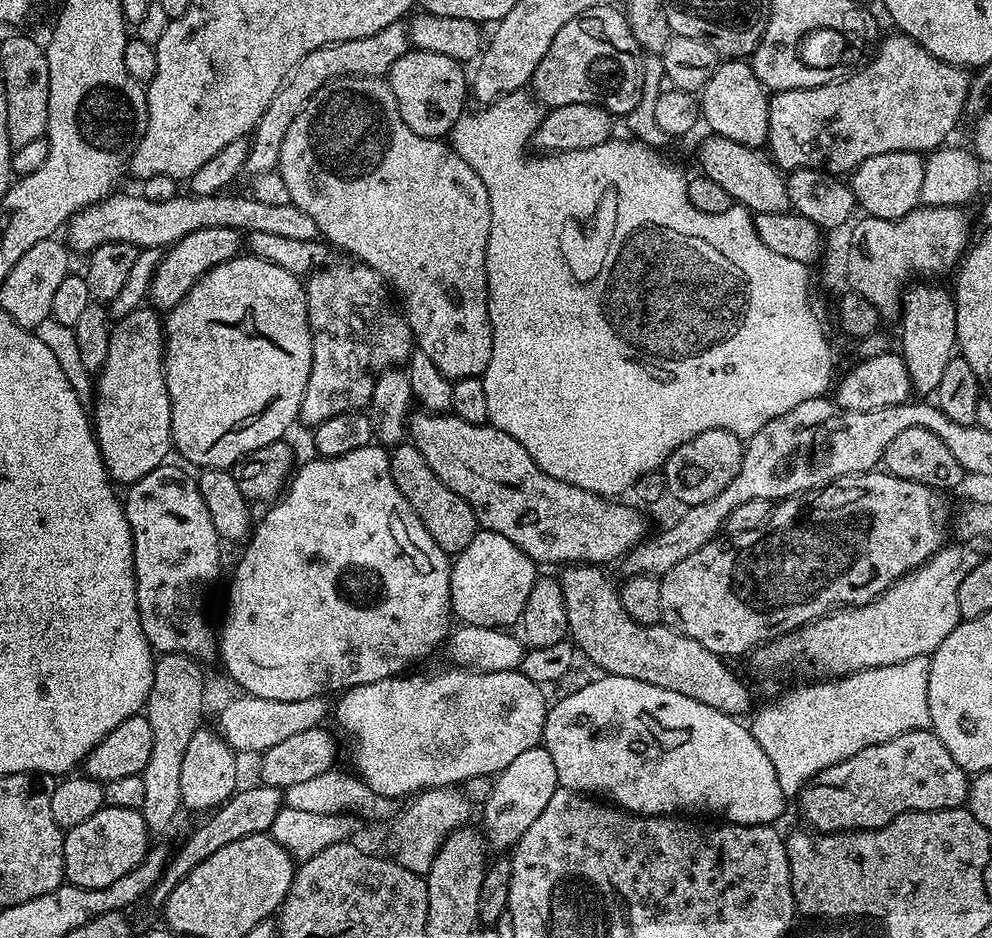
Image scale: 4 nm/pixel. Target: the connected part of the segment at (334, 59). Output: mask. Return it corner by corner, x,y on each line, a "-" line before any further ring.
401,22
386,26
386,30
378,30
378,34
366,34
366,38
346,38
346,42
330,42
326,46
318,46
318,50
310,50
286,78
282,78
282,86
274,93
270,106
266,106
266,114
258,118
255,128
250,133
248,157
243,171
255,178
267,172
277,171
282,141
286,138
286,130
290,130
290,120
306,106
306,102
322,86
343,76
378,76
387,77
388,71
410,50
408,25

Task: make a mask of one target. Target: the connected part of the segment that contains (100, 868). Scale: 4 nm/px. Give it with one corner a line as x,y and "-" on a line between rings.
100,808
94,818
86,818
82,826
67,829
64,838
64,875
67,883
77,884
83,888
101,888
110,886
110,882
118,882
122,874
130,874
143,862
150,851
150,833
142,813
121,808

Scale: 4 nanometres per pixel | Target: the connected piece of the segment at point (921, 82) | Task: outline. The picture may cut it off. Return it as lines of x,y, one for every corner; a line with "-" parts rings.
895,35
885,40
883,37
875,49
876,57
872,61
869,59
859,70
831,84
823,84
821,88
786,90
775,93
769,99
770,130
766,148
777,168
788,174
800,168
812,168
829,174
848,174
874,154
927,154
947,141
944,139
955,130
956,123
964,116
969,73
957,64
947,64
934,58
909,36

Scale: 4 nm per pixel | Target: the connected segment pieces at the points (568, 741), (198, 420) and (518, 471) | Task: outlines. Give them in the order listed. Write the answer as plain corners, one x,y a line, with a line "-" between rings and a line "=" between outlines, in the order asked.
604,674
599,678
594,678
578,694
557,699
548,709
542,746
554,762
559,787
566,788
570,792
595,794
597,797
611,802
615,807
622,808
625,812
631,812
634,816
674,816
696,814
692,812
709,812
712,815
709,817
719,818
730,824
772,826
777,823
775,820
784,812
786,797
782,786
778,786
778,774
774,774
774,766
770,766
770,758
766,758
766,750
762,750
762,746
758,746
758,742
752,737
752,729
747,723
741,722
735,716
722,714
710,706
702,706
702,702
694,702
694,698
686,698
686,694
674,694
674,690
662,690
662,686
650,686
650,682
638,682
638,678
622,678
=
241,254
235,256
232,260
222,262
222,266
214,266
214,270
207,272
202,279
196,283
190,290
190,294
186,294
186,298
182,298
182,302
178,302
178,306
174,306
163,321
164,326
164,377
166,378
166,390
170,394
170,426
172,427
172,443
175,451
181,452
186,459
192,464
197,464
197,469
206,468
223,468
231,469
233,466
239,465
244,457
249,456
254,450
258,450
267,444
273,444
276,440
284,440
287,437
288,427
293,423
297,423
300,407
302,406
302,394
306,394
306,382
310,378
310,366
312,365
312,331
308,325
308,294
305,285
302,283
301,277
290,274
290,270
282,270
282,266
274,266
274,262
266,262
262,258
251,254
=
416,410
407,418
407,435
410,437
411,443
415,444
416,449
426,458
430,470
434,470
434,474
438,474
438,478
442,478
442,482
446,482
446,486
450,486
450,490
454,490
454,494
458,494
458,498
462,498
470,506
470,510
474,510
474,518
477,525
483,531
497,532
502,534
502,538
510,538
510,542
514,542
514,546
521,548
530,559
536,561
537,565
560,564
559,566
567,566
569,564
594,564
597,566
608,566
611,560
613,562
619,561
624,553
630,551
635,544
640,543
646,535
644,516
639,512
639,510
641,511
639,507
636,507
636,509
631,508
628,504
619,504
621,502
619,499
587,492
570,482
562,482
558,478
546,474
546,470
542,470
538,466
538,462
534,462
534,458
530,458
530,454
526,454
526,450
520,443
514,438
510,438
510,434
492,427
491,423
471,424
451,414
433,414
423,410

